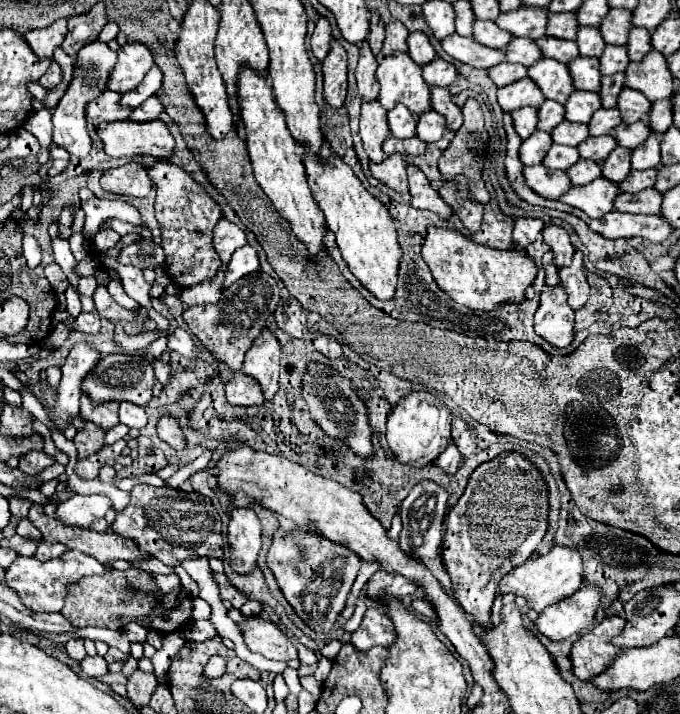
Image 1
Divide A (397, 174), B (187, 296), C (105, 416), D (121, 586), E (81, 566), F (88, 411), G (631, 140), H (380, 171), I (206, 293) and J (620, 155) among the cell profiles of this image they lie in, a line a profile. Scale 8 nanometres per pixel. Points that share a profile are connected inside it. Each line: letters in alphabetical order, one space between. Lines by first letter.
A H
B I
C F
D
E
G
J

